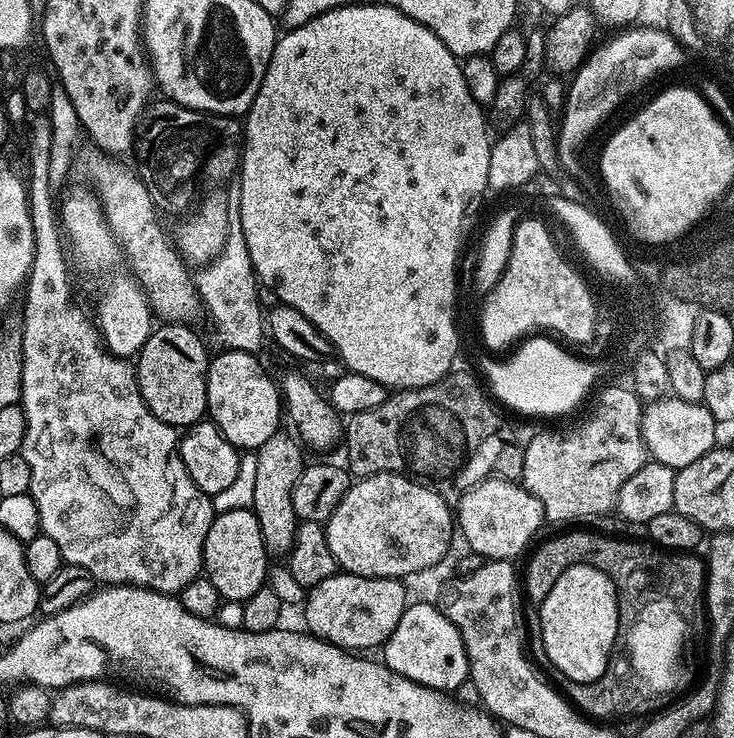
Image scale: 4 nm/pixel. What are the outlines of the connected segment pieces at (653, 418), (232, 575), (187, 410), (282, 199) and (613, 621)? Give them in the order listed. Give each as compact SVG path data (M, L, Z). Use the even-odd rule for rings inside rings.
M673 394L649 403L645 407L640 427L649 457L655 463L665 464L677 470L690 466L690 462L698 462L702 454L717 447L716 428L718 429L718 422L703 402L684 401Z
M251 507L226 510L213 515L210 534L206 534L203 575L214 582L214 590L225 601L249 600L259 588L265 587L268 579L270 557L264 545L260 523Z
M164 322L159 325L146 338L146 342L140 347L138 355L134 360L136 369L136 381L140 387L140 396L146 402L146 406L158 419L166 422L177 430L187 430L194 424L199 424L205 419L208 411L208 361L210 352L204 349L200 336L191 332L189 325L184 322Z
M387 2L380 4L352 4L345 3L342 8L331 8L329 12L323 12L321 16L314 17L310 22L302 26L285 31L277 39L276 49L272 52L272 61L268 64L268 69L264 75L262 86L254 98L252 107L246 113L248 128L242 132L242 159L238 164L240 177L238 183L241 186L242 206L241 222L242 230L245 232L246 246L249 247L250 262L256 272L256 279L265 288L268 287L277 297L279 303L290 306L302 314L306 314L308 321L316 327L330 341L335 355L340 355L343 366L349 372L366 374L366 378L374 378L374 382L383 384L389 390L403 390L405 388L421 388L430 386L438 382L442 377L453 371L456 360L456 347L460 340L456 337L456 263L460 260L460 231L464 228L464 211L468 208L468 203L472 200L475 192L485 191L488 188L488 175L490 174L490 154L492 153L493 141L488 140L488 124L485 109L470 94L470 86L466 86L464 69L461 61L452 51L437 38L431 30L424 24L419 24L414 18L402 14L396 8L391 8Z
M595 563L575 564L574 566L570 566L554 582L554 586L550 586L550 594L546 594L546 602L542 602L538 605L538 612L540 612L540 628L538 628L538 634L546 646L546 654L550 658L552 668L555 669L555 671L560 671L561 673L559 675L563 677L563 679L573 680L574 683L582 682L583 684L594 684L600 681L604 674L609 671L608 655L611 654L612 647L615 646L616 640L618 644L618 637L620 636L619 602L617 600L617 589L612 583L612 578L608 577L602 570L598 570Z

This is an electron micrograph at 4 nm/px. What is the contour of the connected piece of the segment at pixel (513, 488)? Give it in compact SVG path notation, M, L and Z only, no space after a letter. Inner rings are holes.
M489 478L475 484L459 497L460 505L455 505L454 508L459 535L461 532L468 543L467 547L484 556L485 561L516 558L524 547L527 549L537 539L536 531L546 524L542 502L538 502L534 494L526 491L523 483L515 479L496 479Z

